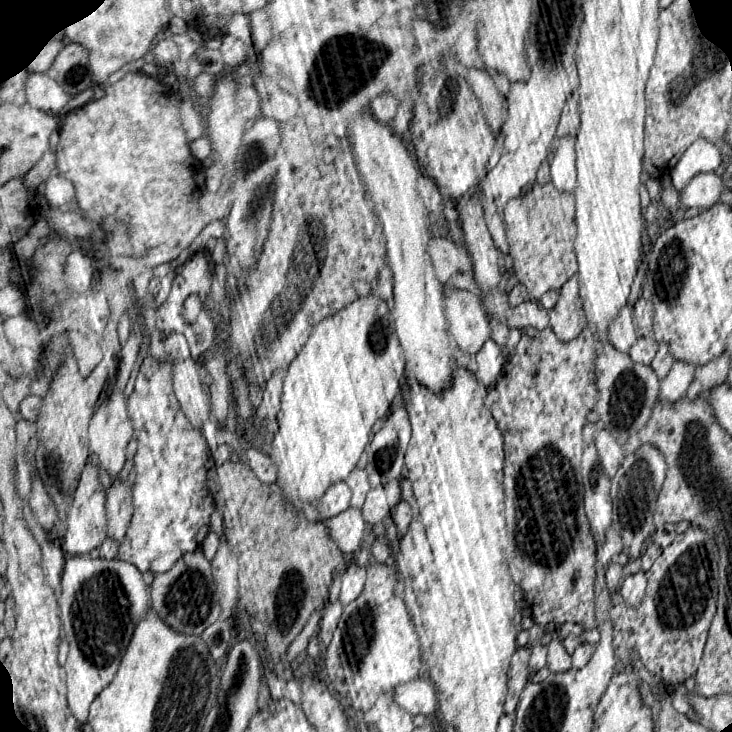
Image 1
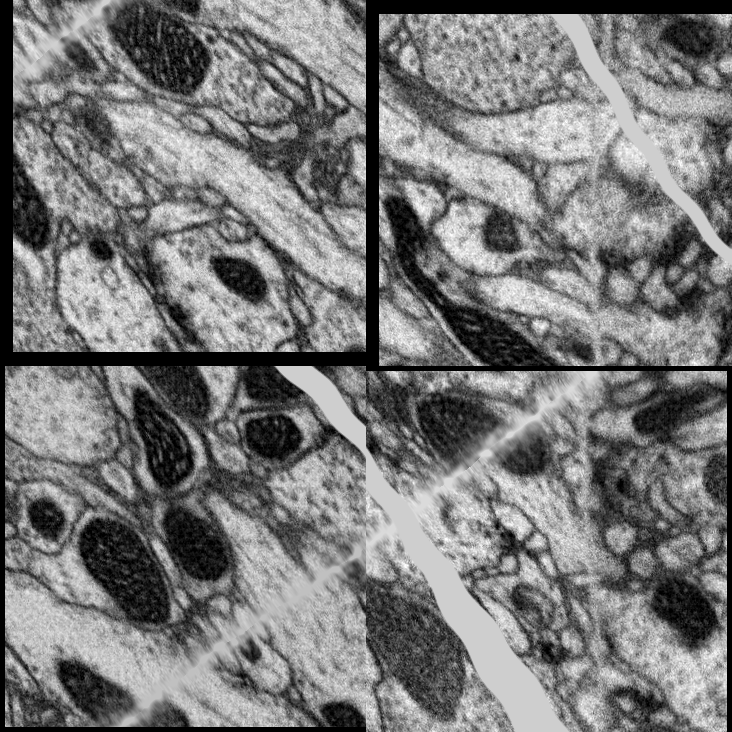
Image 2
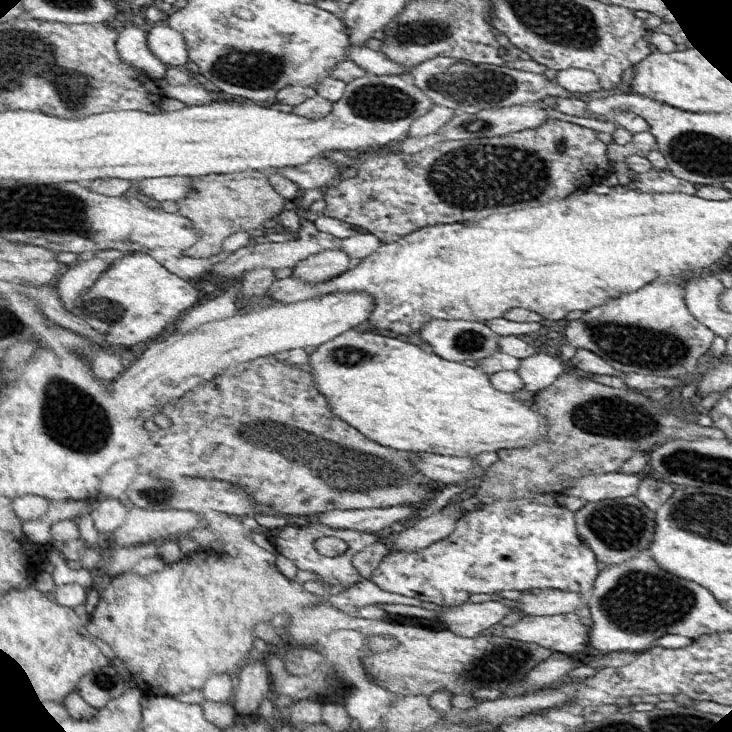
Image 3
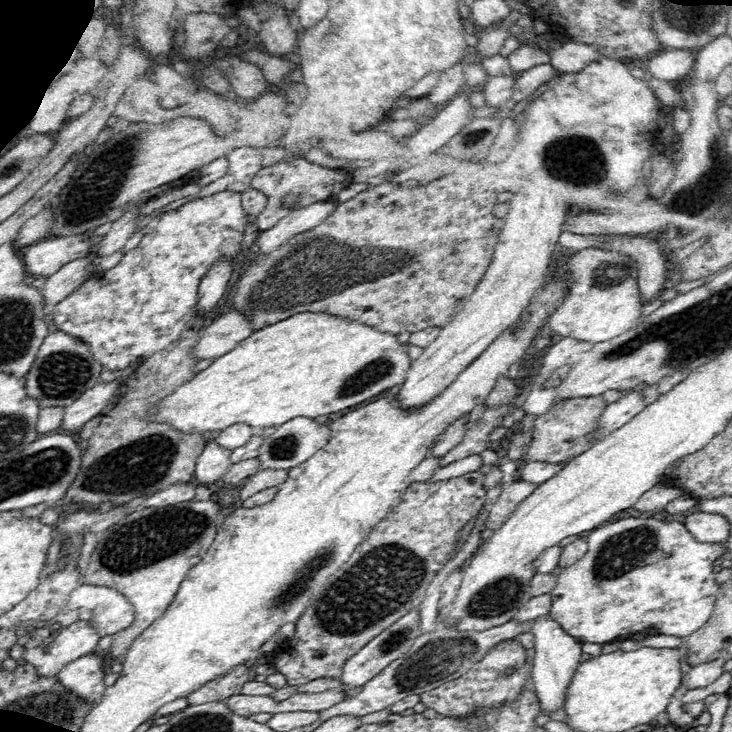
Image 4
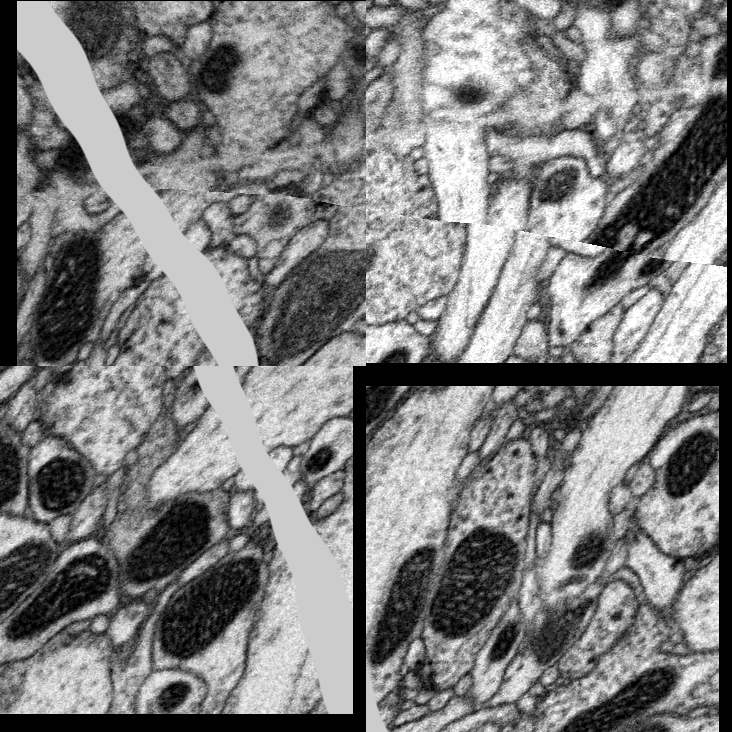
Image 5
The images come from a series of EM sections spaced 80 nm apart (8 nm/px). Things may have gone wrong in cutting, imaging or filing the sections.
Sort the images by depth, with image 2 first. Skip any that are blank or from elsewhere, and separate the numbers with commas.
2, 5, 4, 3, 1

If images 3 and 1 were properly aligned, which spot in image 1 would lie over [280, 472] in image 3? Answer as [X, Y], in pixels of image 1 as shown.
[268, 270]

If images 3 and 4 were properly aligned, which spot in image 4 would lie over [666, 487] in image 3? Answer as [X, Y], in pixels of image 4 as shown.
[49, 433]

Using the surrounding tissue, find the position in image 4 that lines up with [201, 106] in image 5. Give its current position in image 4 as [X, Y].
[293, 65]

